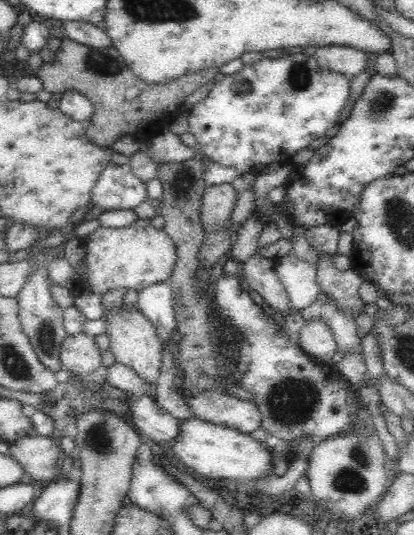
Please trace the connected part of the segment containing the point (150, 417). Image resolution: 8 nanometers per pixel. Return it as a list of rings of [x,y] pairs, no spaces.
[[[130,396],[127,400],[135,429],[159,443],[173,442],[181,434],[181,421],[163,411],[153,396]]]

